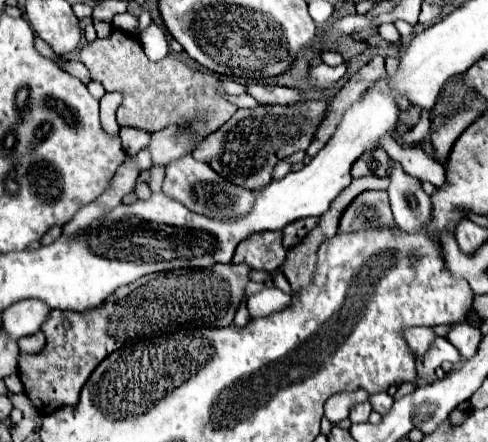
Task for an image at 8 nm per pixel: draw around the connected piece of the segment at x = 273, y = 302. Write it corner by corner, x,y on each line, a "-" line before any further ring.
264,287
260,293
248,297
246,307
248,307
250,317
256,319
256,317
268,317
270,313
282,311
282,309
290,307
292,301
294,301
292,295
286,295
280,289
276,289
276,287
272,287
272,289

